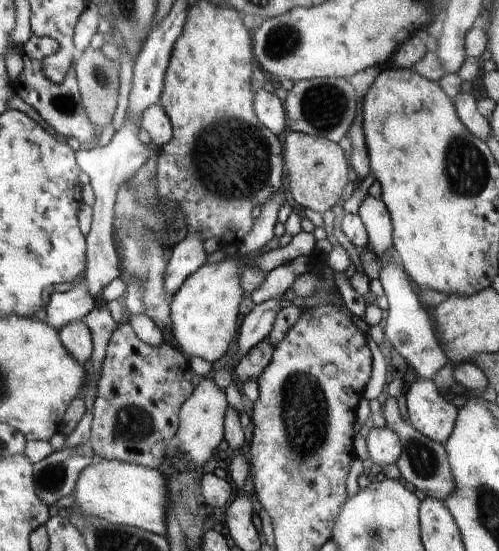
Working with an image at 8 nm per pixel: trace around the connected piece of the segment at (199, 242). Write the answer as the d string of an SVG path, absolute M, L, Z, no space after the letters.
M188 233L184 241L172 247L163 276L164 287L170 295L176 294L180 287L206 264L204 242L200 235Z

